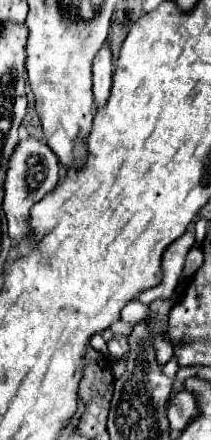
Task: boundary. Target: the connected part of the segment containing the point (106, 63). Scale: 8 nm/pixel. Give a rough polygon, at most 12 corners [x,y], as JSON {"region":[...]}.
{"region":[[111,49],[93,61],[93,95],[103,107],[111,95]]}

